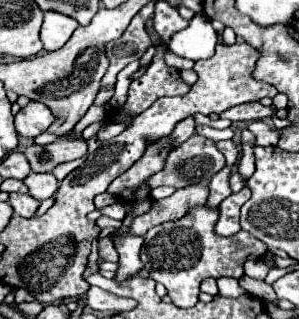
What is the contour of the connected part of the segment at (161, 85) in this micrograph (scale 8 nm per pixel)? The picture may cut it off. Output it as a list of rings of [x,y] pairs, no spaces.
[[[165,45],[156,46],[156,53],[149,65],[149,69],[131,83],[127,103],[121,111],[109,113],[111,119],[123,119],[125,113],[129,113],[127,119],[123,119],[127,125],[131,117],[145,111],[155,99],[165,95],[183,95],[187,93],[189,85],[179,79],[179,71],[173,67],[167,67],[165,63]]]

